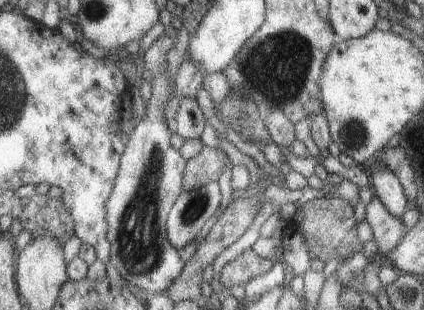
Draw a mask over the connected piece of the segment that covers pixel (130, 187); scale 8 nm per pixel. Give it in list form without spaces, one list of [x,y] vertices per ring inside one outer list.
[[[166,71],[159,76],[149,77],[152,95],[145,102],[145,116],[136,125],[125,148],[120,175],[106,205],[108,237],[112,245],[109,261],[127,283],[146,294],[169,290],[186,267],[179,257],[178,248],[169,242],[166,231],[169,213],[185,191],[184,174],[188,163],[179,150],[171,147],[172,131],[164,115],[164,106],[173,91],[169,77]]]

